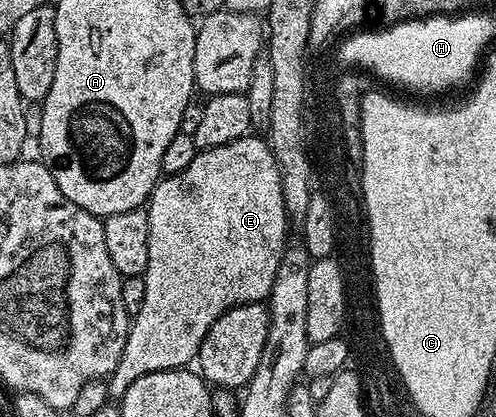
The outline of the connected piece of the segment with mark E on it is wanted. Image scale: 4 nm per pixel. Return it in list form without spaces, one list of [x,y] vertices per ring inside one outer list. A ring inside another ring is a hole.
[[[253,136],[223,143],[223,147],[200,150],[187,171],[162,176],[153,188],[147,202],[149,250],[143,274],[147,295],[143,295],[143,307],[132,314],[129,338],[125,340],[117,370],[107,378],[110,398],[122,397],[127,387],[143,375],[186,368],[196,358],[207,331],[211,331],[211,323],[219,315],[237,305],[261,303],[268,298],[271,283],[275,283],[275,271],[279,271],[281,256],[287,248],[287,214],[281,167],[268,140],[260,141]]]

